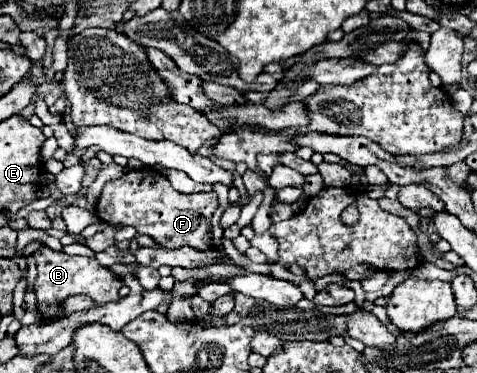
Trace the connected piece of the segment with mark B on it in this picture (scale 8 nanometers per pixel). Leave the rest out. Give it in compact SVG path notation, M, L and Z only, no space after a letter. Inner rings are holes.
M39 247L33 253L33 259L37 263L37 277L33 283L33 291L37 297L37 309L41 313L41 319L45 321L59 319L61 315L65 315L61 309L61 303L69 295L85 295L100 305L117 302L119 299L121 279L107 267L99 265L95 257L71 257L71 255L65 255L63 251Z

